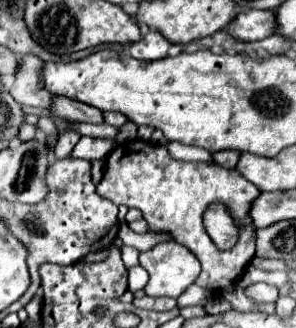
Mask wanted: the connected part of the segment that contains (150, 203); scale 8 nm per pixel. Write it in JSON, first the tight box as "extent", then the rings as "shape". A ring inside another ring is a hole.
{"extent":[98,139,260,291],"shape":[[[138,139],[120,143],[108,153],[106,173],[98,185],[98,195],[114,201],[116,205],[138,207],[152,233],[170,233],[172,241],[178,241],[180,245],[190,249],[202,265],[202,273],[196,279],[200,287],[216,291],[234,285],[238,275],[254,257],[256,227],[250,219],[250,205],[260,195],[260,189],[254,183],[246,181],[236,169],[176,161],[170,157],[166,147],[150,145]],[[212,201],[226,203],[240,227],[240,239],[228,251],[218,251],[208,233],[202,231],[202,213]]]}

